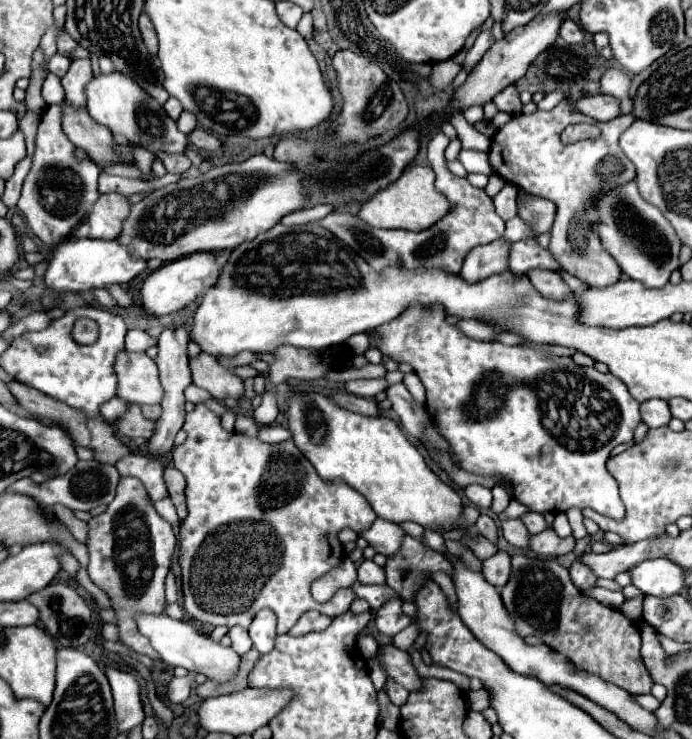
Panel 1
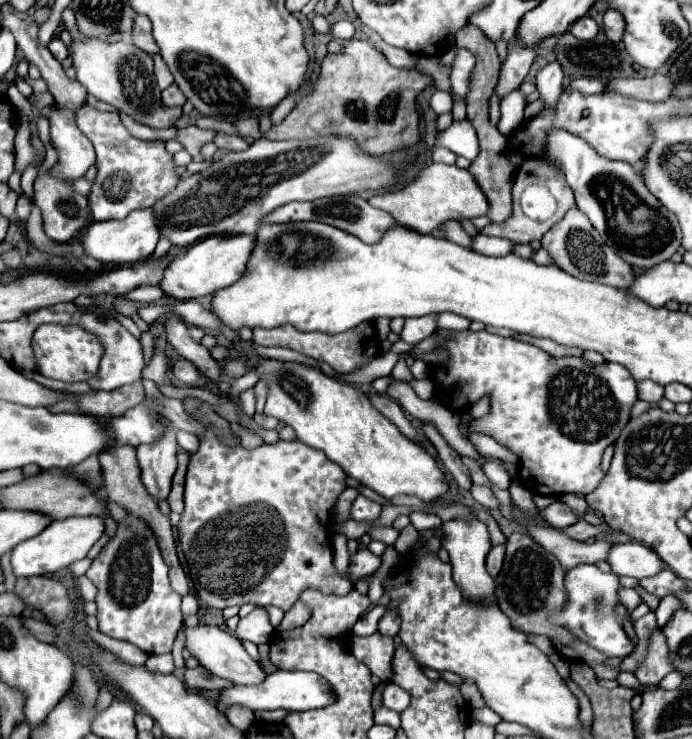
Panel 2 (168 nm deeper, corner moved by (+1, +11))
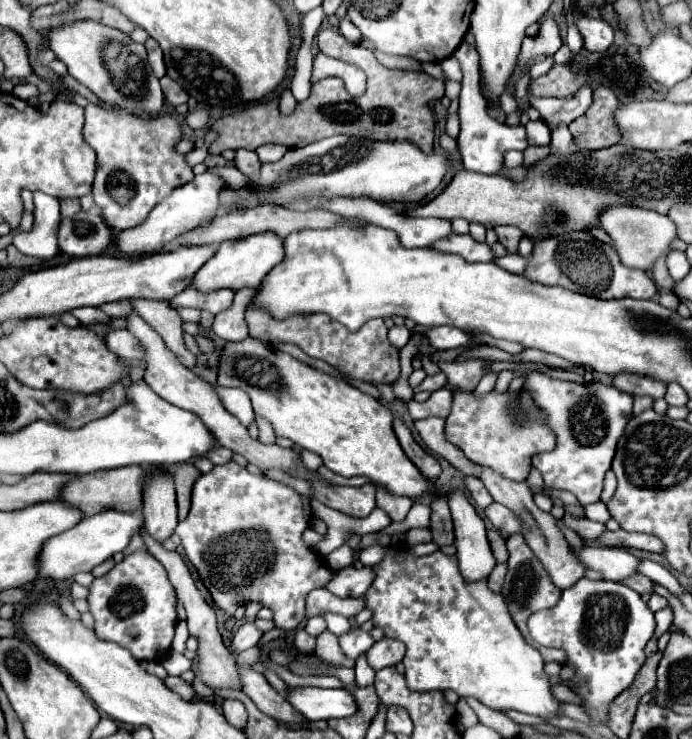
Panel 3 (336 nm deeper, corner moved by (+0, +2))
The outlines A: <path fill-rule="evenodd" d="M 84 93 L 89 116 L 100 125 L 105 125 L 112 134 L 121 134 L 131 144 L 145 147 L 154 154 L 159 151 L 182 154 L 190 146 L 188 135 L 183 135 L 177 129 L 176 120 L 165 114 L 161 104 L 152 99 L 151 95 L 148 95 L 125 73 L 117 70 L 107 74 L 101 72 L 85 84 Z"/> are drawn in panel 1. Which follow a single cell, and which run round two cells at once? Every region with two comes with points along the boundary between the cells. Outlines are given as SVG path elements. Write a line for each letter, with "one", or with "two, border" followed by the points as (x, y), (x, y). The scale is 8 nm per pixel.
A: one

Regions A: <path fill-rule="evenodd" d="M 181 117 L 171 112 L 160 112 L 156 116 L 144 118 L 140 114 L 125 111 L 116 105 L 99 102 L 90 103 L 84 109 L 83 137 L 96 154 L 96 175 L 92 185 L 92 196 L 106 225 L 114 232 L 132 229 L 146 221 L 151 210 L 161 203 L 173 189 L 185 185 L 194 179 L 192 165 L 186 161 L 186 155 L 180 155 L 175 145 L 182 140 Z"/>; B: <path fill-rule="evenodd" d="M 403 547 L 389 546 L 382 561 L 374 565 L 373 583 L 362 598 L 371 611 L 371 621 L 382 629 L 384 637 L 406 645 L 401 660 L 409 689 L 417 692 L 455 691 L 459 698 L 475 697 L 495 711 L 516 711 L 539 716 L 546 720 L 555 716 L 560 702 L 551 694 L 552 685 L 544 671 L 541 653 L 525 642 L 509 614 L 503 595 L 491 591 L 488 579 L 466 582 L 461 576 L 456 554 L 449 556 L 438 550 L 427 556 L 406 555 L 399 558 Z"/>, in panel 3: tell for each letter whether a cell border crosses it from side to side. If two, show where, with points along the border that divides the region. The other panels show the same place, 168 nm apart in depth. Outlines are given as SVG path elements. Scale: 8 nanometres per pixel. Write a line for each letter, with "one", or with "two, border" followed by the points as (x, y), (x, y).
A: one
B: one

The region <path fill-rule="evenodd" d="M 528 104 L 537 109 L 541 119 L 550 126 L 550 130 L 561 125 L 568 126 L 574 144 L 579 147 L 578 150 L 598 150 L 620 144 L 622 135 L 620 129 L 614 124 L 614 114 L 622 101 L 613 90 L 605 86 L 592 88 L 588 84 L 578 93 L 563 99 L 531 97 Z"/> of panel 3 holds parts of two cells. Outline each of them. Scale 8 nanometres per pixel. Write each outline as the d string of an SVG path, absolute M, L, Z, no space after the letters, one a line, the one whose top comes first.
M588 84L578 93L563 99L531 97L528 104L537 109L541 119L550 126L550 130L554 130L561 125L569 126L573 120L584 115L592 103L592 96L592 87Z
M605 86L592 88L592 103L584 115L568 126L578 150L598 150L620 144L622 135L614 124L614 114L622 104L613 90Z

